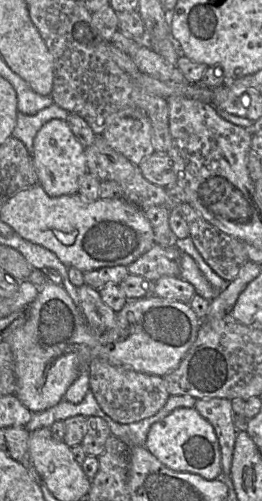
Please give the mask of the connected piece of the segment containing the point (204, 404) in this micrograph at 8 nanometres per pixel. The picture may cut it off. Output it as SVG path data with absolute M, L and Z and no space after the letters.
M218 397L196 399L194 407L213 426L221 451L221 473L230 476L237 434L231 400Z

